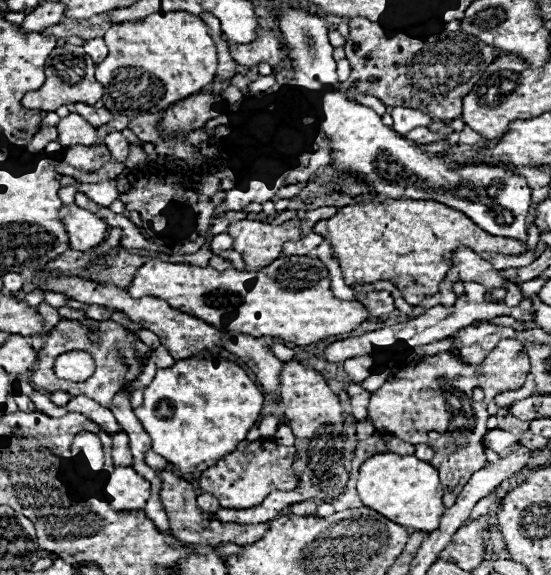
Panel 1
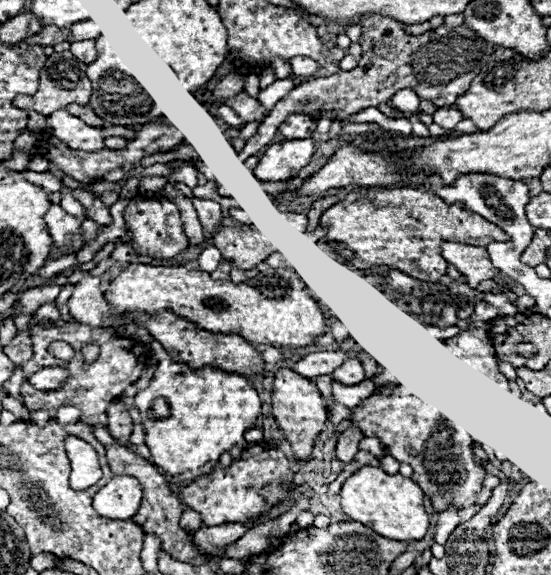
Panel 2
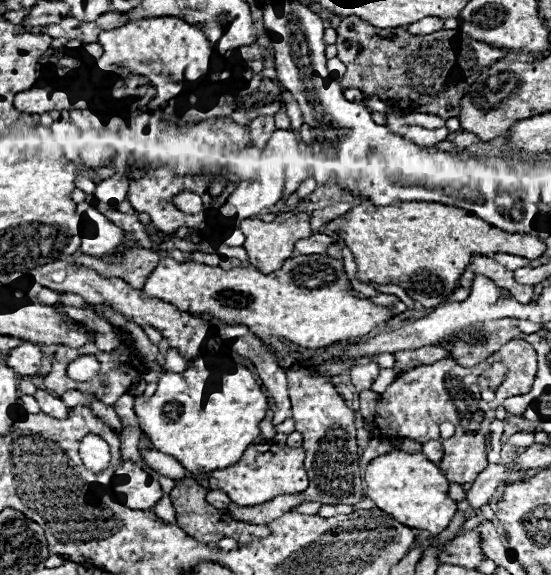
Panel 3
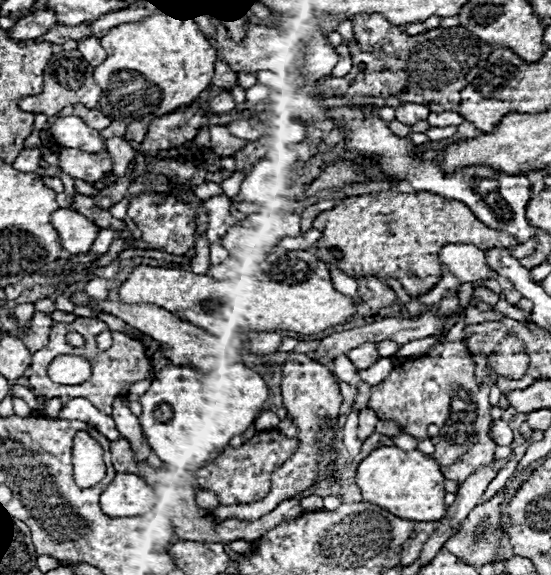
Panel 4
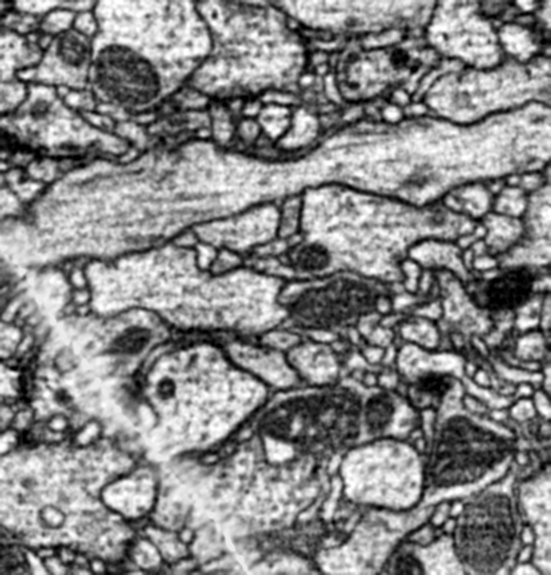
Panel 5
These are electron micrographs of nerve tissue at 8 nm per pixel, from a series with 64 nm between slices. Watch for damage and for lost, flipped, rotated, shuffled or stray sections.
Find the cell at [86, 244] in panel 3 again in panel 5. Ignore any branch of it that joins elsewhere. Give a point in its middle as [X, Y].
[28, 189]

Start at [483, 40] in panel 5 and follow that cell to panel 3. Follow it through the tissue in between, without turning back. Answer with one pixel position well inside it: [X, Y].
[509, 19]

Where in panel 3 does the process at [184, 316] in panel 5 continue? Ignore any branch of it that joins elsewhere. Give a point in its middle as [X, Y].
[308, 301]

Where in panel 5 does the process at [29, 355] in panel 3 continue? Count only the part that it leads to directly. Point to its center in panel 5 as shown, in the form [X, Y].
[1, 338]

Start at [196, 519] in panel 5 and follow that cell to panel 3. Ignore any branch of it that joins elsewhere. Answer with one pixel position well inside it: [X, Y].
[219, 500]

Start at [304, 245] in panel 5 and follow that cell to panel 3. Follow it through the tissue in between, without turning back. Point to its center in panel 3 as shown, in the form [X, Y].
[424, 247]

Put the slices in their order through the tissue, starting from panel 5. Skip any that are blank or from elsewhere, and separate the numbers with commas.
5, 2, 4, 1, 3

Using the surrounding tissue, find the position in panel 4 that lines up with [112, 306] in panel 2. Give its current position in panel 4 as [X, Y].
[119, 303]

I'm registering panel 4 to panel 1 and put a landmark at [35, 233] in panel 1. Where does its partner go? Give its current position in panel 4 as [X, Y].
[33, 239]

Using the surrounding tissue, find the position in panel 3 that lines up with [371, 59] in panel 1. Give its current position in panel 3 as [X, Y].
[363, 59]

